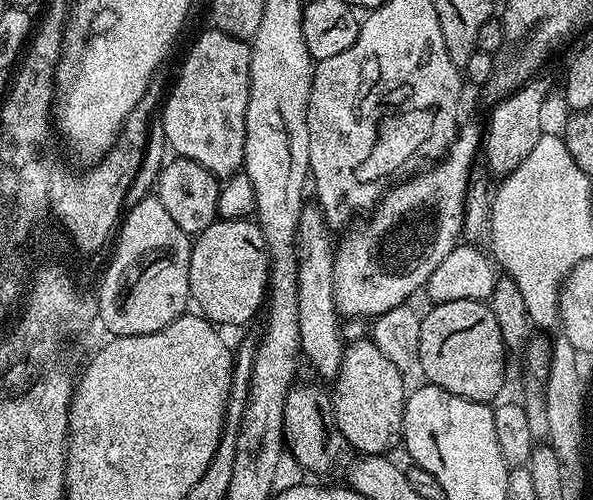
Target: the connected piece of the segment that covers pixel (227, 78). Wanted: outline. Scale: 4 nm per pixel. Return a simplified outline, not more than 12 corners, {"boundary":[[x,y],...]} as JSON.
{"boundary":[[193,42],[161,130],[218,180],[245,160],[251,46]]}

